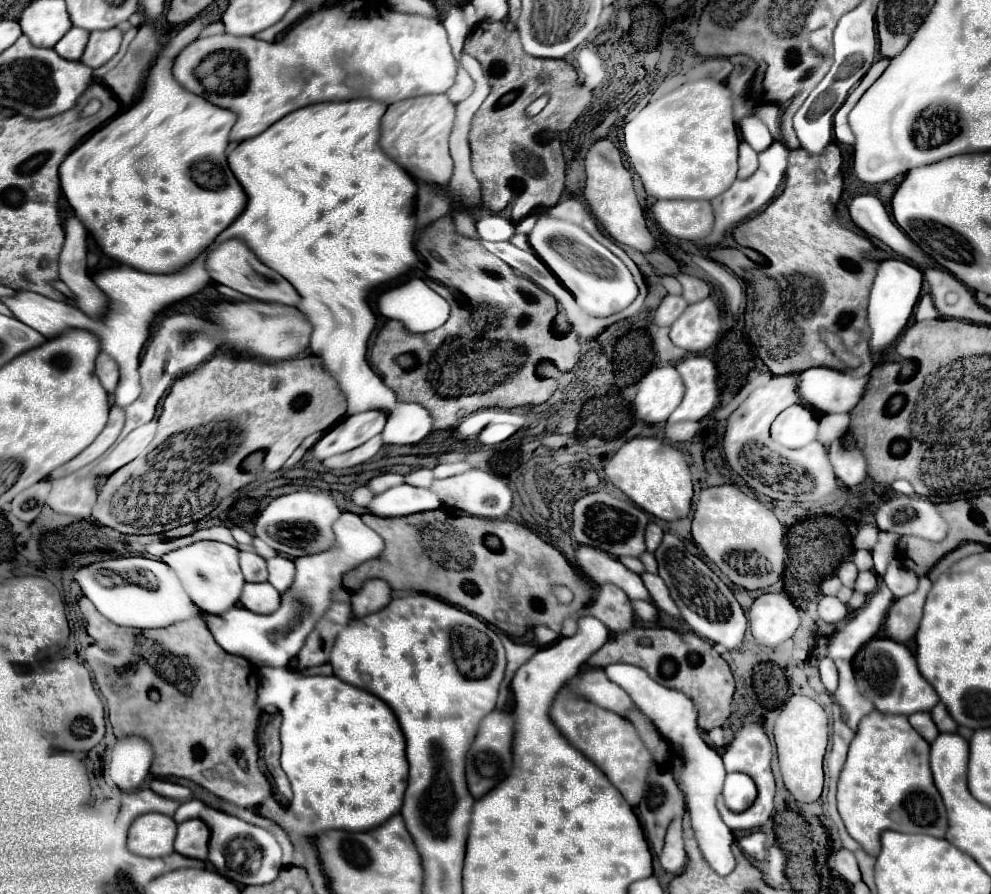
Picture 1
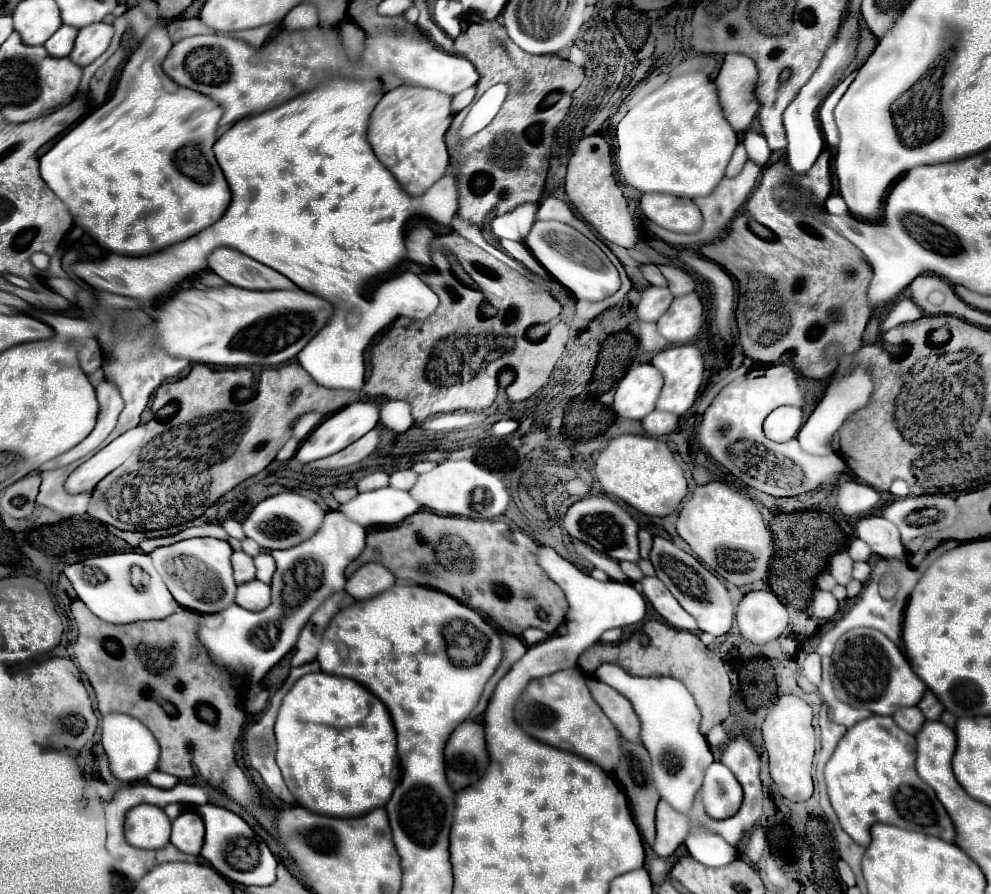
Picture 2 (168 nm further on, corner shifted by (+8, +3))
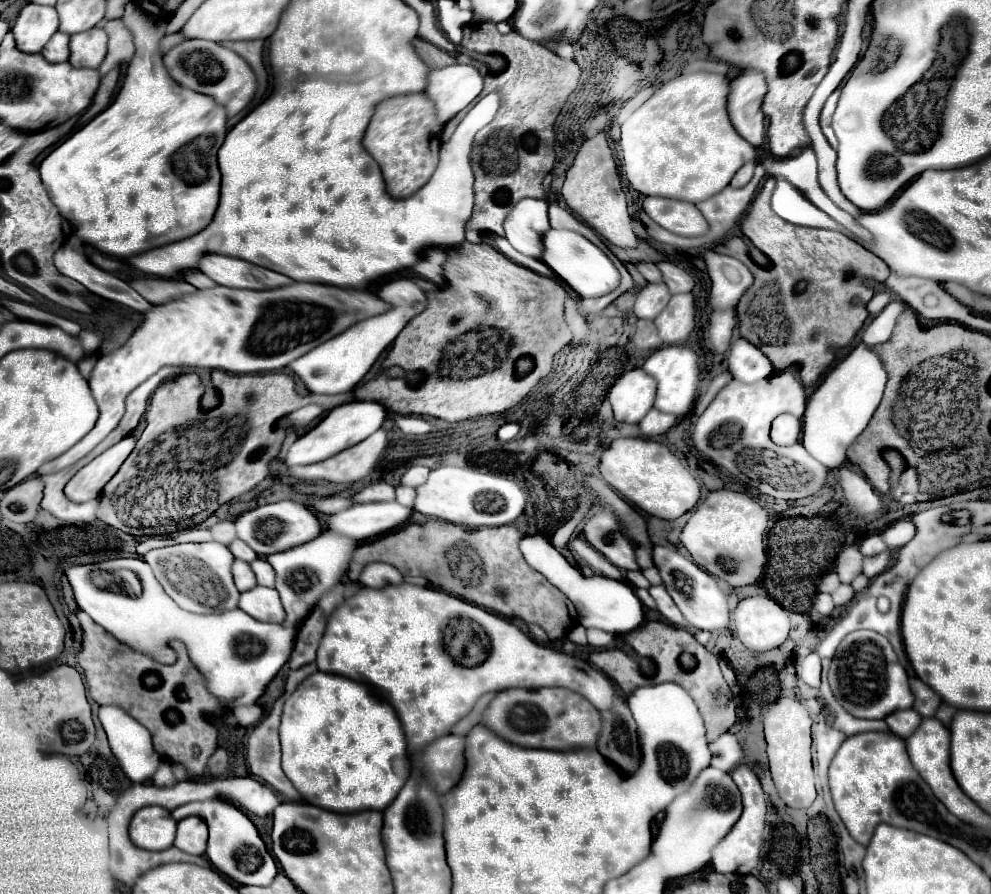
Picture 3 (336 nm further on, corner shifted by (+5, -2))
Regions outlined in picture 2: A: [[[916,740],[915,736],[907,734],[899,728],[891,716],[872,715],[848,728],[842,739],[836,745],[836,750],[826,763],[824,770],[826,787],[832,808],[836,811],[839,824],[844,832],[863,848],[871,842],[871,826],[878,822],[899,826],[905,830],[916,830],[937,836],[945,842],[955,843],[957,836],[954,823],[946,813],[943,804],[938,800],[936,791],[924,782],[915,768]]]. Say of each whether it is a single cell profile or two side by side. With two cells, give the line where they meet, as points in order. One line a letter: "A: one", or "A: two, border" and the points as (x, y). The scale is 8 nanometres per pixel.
A: one

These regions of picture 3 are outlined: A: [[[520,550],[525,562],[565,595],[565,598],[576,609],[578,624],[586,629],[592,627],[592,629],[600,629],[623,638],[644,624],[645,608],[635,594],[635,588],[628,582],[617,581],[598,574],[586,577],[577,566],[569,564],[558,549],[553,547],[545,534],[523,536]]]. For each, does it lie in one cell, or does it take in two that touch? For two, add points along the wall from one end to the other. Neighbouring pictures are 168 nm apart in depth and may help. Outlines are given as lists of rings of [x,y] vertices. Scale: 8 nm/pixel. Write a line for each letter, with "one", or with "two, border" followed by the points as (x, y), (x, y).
A: one

